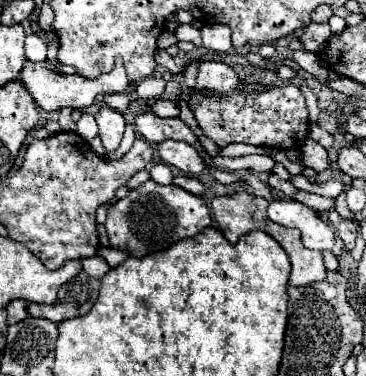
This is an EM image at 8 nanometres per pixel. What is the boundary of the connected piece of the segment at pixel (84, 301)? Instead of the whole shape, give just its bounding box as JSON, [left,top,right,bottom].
[27,272,99,322]

